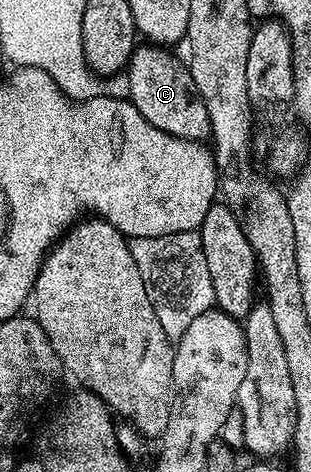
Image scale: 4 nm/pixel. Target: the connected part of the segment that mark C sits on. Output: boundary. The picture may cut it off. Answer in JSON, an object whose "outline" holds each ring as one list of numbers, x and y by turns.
{"outline":[[135,46,124,68,131,90,131,105,140,109,140,117,144,117,144,121,156,129,164,129,166,133,185,139,205,140,210,133,208,109,204,105,204,97,200,97,200,89,196,89,196,81,192,81,189,66,183,60,181,63,170,52,173,50,165,46,145,46]]}

